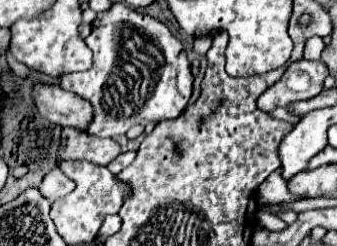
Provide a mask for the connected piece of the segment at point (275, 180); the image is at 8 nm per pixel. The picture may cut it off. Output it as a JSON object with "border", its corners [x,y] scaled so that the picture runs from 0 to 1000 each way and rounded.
{"border":[[[825,687],[819,703],[807,703],[795,720],[795,736],[783,752],[772,752],[772,768],[760,776],[760,809],[766,809],[766,825],[777,825],[789,841],[789,858],[801,858],[801,841],[872,825],[896,801],[861,785],[861,768],[849,760],[849,736],[831,720],[831,687]]]}

